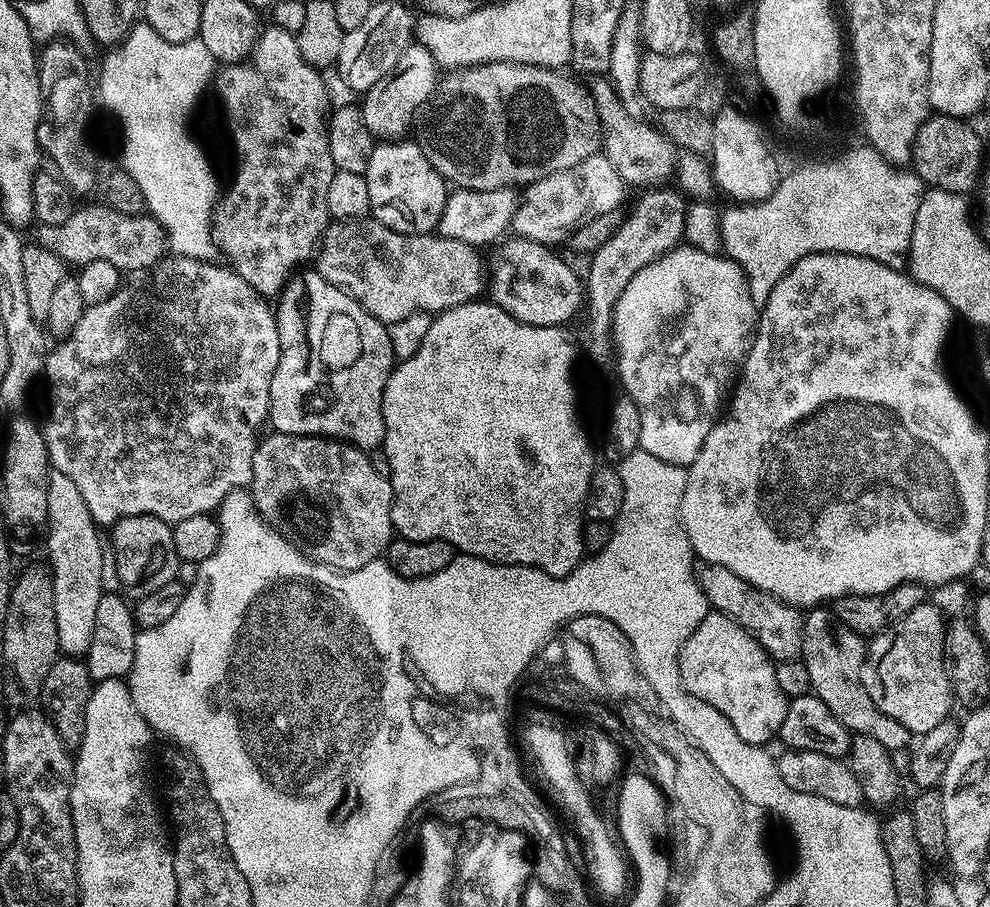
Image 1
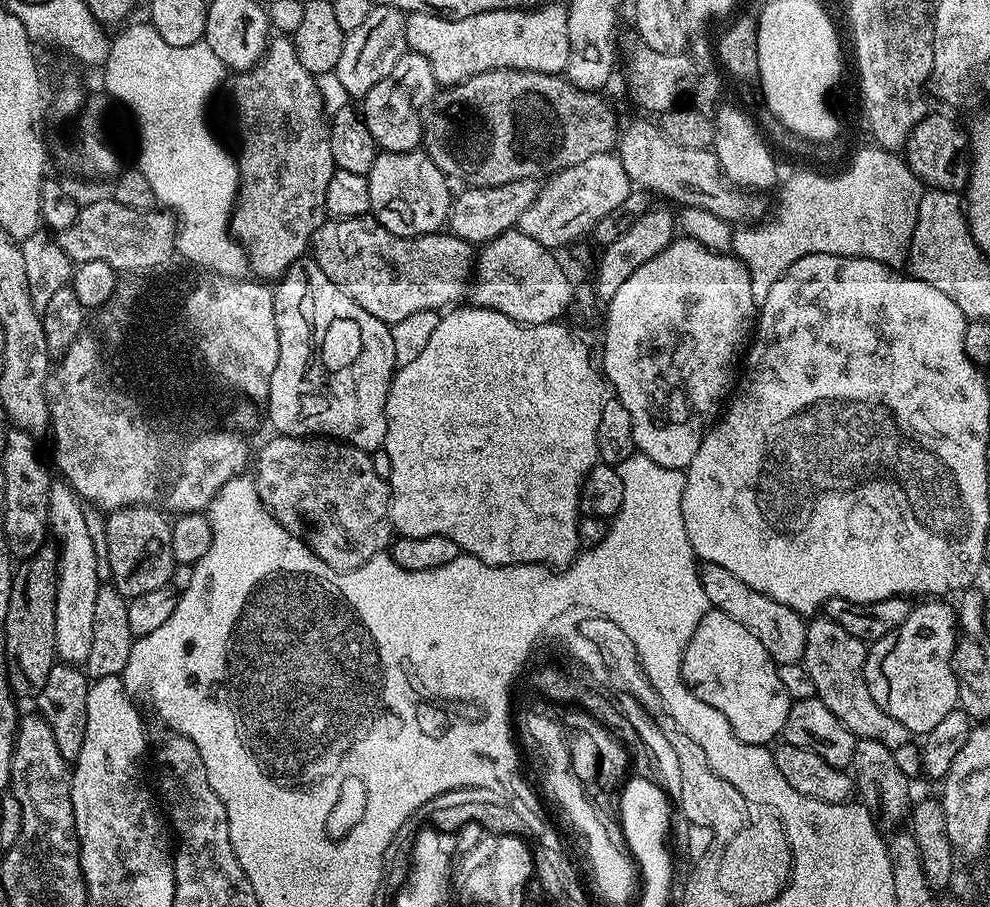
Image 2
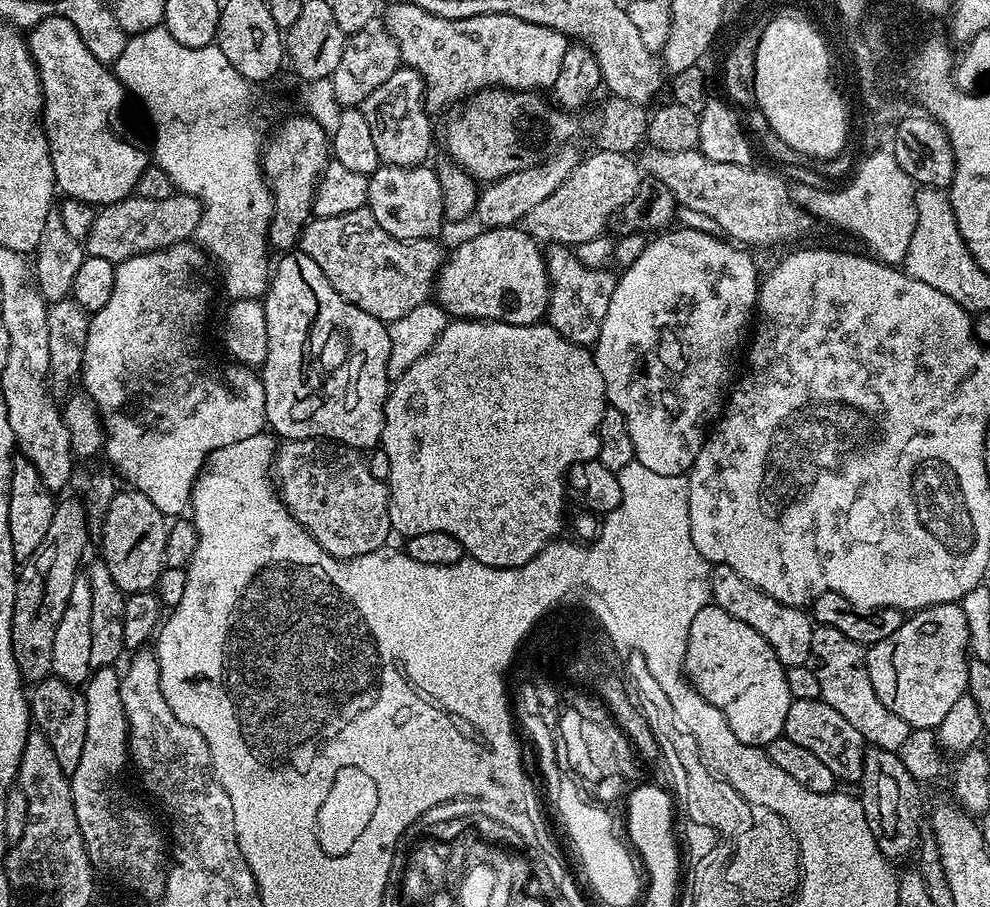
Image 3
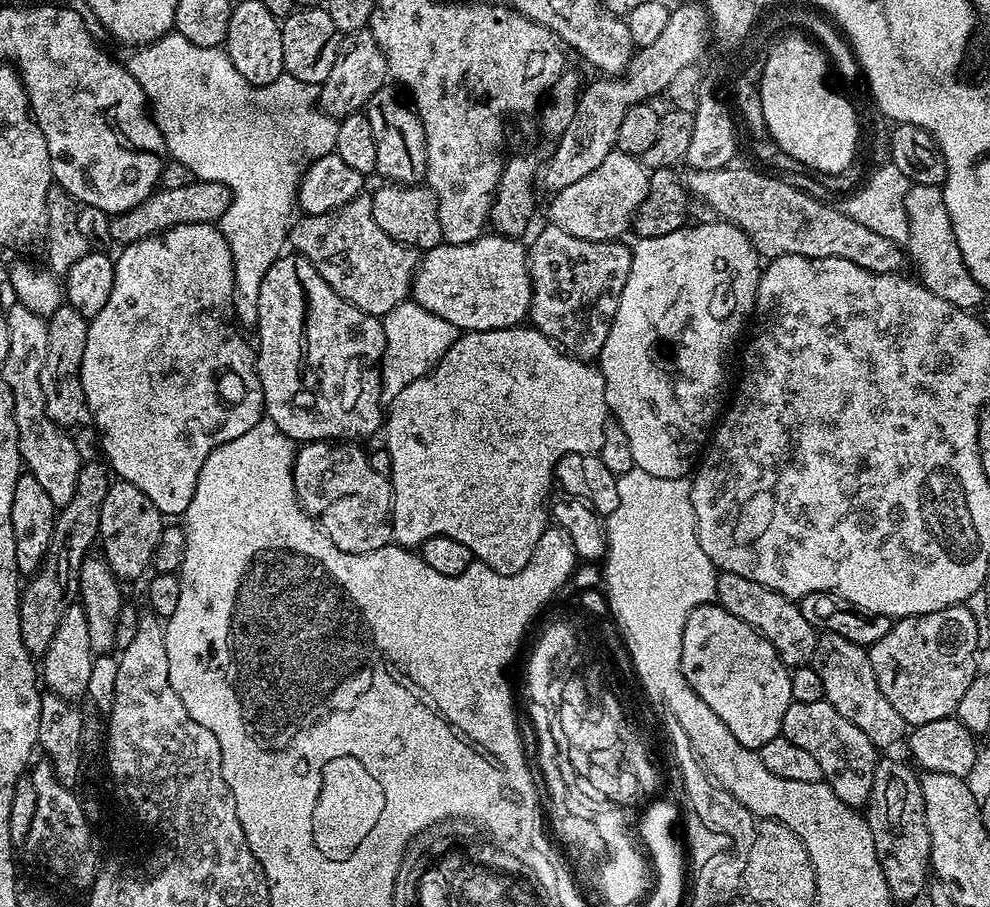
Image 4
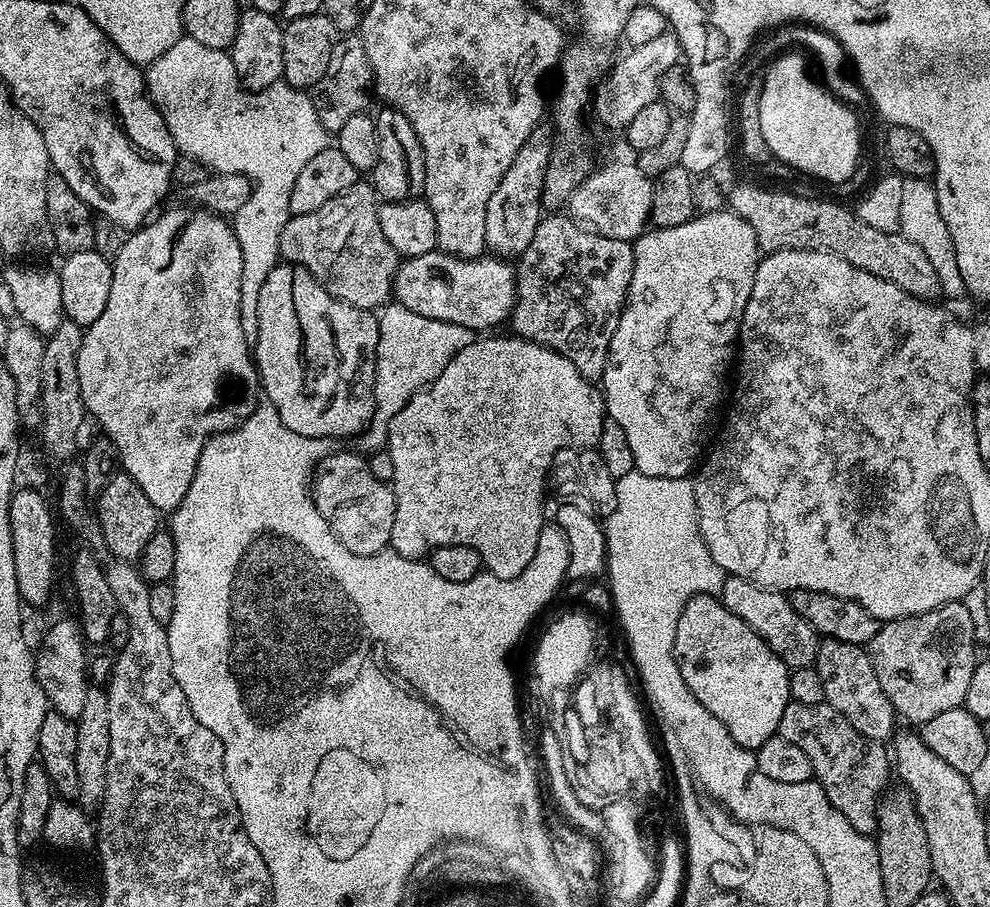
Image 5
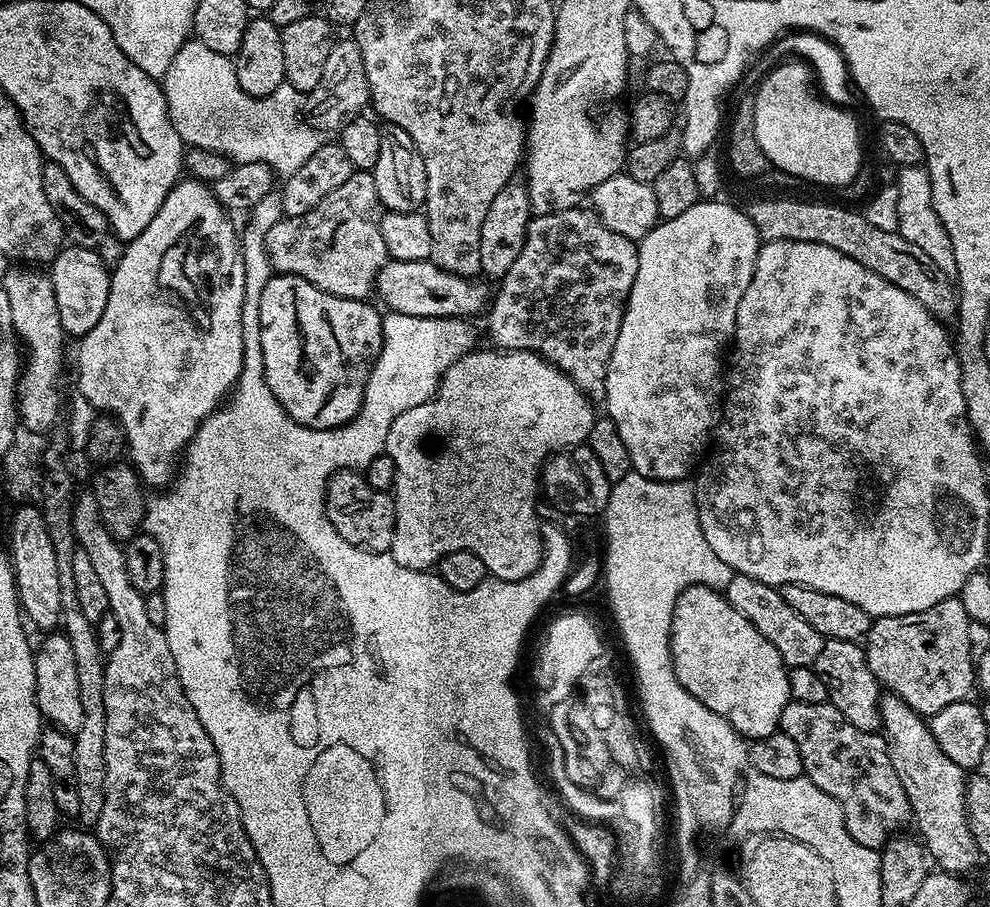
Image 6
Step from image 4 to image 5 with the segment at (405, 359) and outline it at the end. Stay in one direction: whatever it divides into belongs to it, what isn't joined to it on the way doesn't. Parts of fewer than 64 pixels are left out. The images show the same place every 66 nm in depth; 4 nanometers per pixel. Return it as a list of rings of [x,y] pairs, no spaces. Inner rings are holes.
[[[395,302],[385,304],[378,319],[380,345],[376,351],[376,412],[358,440],[359,447],[367,450],[380,450],[387,445],[388,427],[394,414],[398,414],[398,410],[402,410],[402,406],[406,406],[406,402],[410,402],[421,388],[432,384],[434,378],[446,370],[446,362],[450,362],[458,350],[470,346],[474,339],[471,328],[442,322],[438,318],[422,318],[422,314],[414,314],[414,310],[406,310],[406,306]]]

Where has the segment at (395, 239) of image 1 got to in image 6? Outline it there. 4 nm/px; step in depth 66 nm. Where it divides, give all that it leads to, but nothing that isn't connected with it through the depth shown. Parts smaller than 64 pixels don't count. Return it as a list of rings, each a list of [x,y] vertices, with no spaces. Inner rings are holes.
[[[359,170],[353,171],[350,178],[346,178],[346,182],[342,182],[342,186],[338,186],[338,190],[334,190],[331,194],[326,194],[326,198],[322,198],[322,202],[318,202],[318,206],[314,206],[314,210],[310,210],[310,214],[305,216],[290,216],[282,218],[278,222],[268,224],[264,233],[264,241],[266,242],[266,254],[270,258],[273,269],[277,273],[285,276],[301,276],[306,282],[310,282],[314,286],[318,286],[324,292],[329,292],[335,296],[341,296],[342,298],[350,298],[351,300],[363,300],[369,299],[374,292],[374,285],[378,274],[382,270],[382,266],[388,263],[390,257],[386,250],[386,242],[382,242],[382,230],[380,229],[380,218],[382,215],[382,209],[380,206],[380,199],[378,198],[378,190],[374,190],[374,178],[371,172],[361,172]]]

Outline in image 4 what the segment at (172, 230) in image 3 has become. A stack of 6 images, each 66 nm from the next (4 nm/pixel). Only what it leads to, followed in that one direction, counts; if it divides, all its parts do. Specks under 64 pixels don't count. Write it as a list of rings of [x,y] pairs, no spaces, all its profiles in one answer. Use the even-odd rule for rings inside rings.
[[[196,180],[178,189],[160,188],[134,210],[113,215],[108,225],[108,235],[113,241],[117,240],[117,245],[123,246],[166,232],[179,224],[210,224],[219,221],[220,215],[228,208],[229,199],[226,186],[208,180]]]

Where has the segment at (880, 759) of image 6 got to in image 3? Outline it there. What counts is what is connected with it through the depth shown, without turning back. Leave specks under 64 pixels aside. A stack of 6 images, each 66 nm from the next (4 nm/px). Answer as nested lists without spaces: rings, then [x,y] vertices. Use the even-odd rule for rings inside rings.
[[[793,700],[790,710],[786,710],[786,726],[784,736],[790,738],[790,742],[798,742],[798,746],[803,746],[810,750],[810,754],[815,754],[834,774],[837,781],[855,785],[862,778],[864,773],[864,753],[866,745],[862,734],[834,710],[826,701],[819,700]]]

